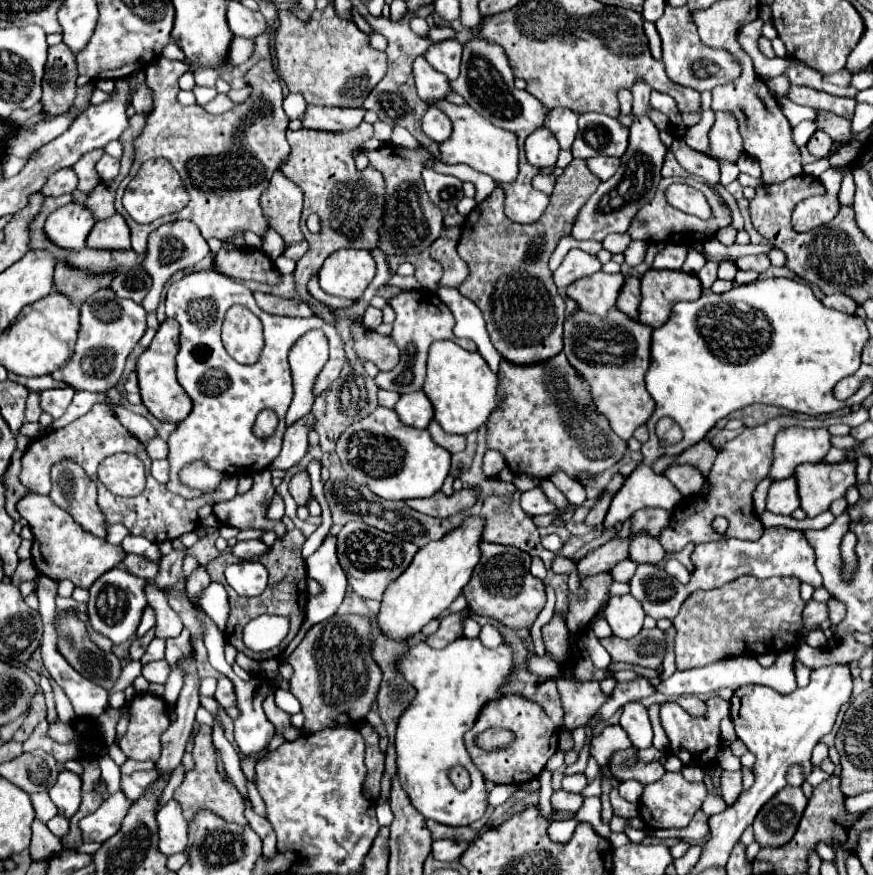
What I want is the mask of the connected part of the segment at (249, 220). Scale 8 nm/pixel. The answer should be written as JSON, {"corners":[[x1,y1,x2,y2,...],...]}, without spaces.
{"corners":[[157,57,145,69,147,85,155,93,155,107,149,113,143,135,137,139,131,173,121,181,115,196,115,208,131,229,131,247,137,255,145,255,147,251,149,225,141,225,131,219,122,208,122,197,127,183,137,175,141,165,153,157,165,157,167,161,173,161,173,167,179,171,191,195,187,207,173,215,161,217,159,221,189,219,201,229,205,239,225,239,237,231,253,231,255,235,263,237,265,229,271,229,269,221,265,221,259,197,267,189,273,173,279,171,281,161,289,157,289,143,285,139,289,119,281,107,281,81,273,69,273,61,261,59,245,73,245,85,251,87,249,99,221,115,207,113,201,107,185,107,177,101,177,79,185,71,187,65,183,61,165,57]]}

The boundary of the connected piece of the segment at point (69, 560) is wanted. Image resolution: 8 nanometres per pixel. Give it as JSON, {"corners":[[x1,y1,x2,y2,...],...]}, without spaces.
{"corners":[[27,493,17,501,17,511,23,519,27,519,31,531,33,531,33,549,31,559,39,573,51,573,47,577,53,577,55,581,69,579,75,583,75,587,89,589,95,579,99,579,105,571,117,567,125,553,119,545,105,543,99,537,93,537,91,533,79,529,79,525,73,523,69,513,65,513,61,507,53,505,51,497]]}

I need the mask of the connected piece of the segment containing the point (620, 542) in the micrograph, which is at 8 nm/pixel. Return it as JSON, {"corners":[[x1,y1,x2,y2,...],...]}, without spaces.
{"corners":[[631,537,625,539,611,539,605,545,589,551,579,563,577,563,577,571,579,577,587,577,587,575,597,575,603,571,611,571,619,561,629,557,629,543]]}

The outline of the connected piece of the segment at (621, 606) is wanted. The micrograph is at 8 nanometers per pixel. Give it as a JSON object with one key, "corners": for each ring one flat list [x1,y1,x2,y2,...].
{"corners":[[613,595,603,609,603,617,617,637,631,639,641,631,645,613,633,595]]}

